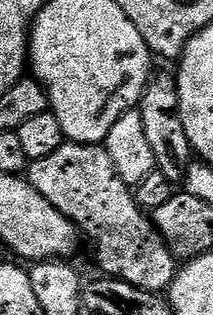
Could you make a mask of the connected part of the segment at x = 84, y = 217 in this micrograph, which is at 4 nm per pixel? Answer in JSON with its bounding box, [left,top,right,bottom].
[28,143,180,294]

